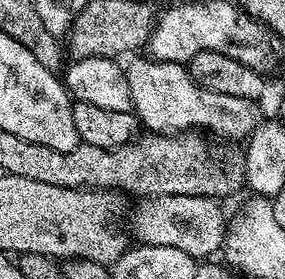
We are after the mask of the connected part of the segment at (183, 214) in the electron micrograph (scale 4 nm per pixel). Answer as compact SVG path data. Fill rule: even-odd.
M167 195L166 197L151 197L145 198L136 207L136 212L132 215L132 231L131 234L136 234L135 242L137 244L148 244L150 246L168 246L176 247L181 251L185 251L188 255L200 261L211 258L219 248L225 246L227 240L227 218L224 219L224 213L219 203L211 196L203 195Z

